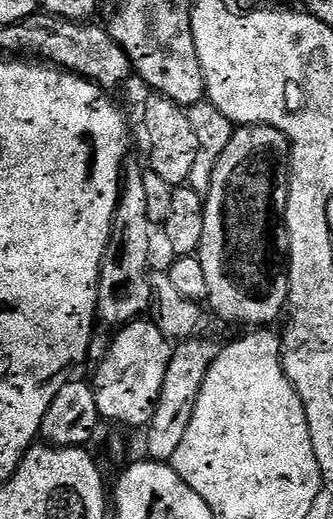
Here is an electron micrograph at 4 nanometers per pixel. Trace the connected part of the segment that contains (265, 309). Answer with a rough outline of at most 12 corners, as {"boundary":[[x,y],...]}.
{"boundary":[[240,127],[204,200],[207,306],[264,329],[288,306],[290,148]]}

